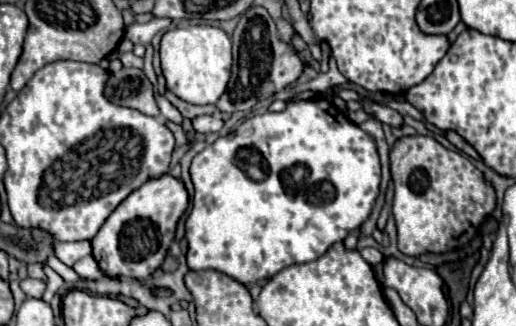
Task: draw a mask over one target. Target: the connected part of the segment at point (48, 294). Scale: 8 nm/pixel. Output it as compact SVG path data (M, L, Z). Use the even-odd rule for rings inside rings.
M48 265L44 266L44 271L47 275L46 281L46 290L42 296L42 299L50 303L56 292L59 288L61 288L64 284L64 280L58 275L53 269L51 269Z

